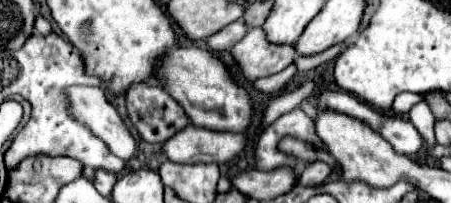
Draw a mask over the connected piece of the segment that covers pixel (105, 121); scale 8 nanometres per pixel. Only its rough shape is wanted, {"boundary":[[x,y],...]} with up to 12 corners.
{"boundary":[[69,88],[77,120],[129,162],[137,140],[105,90]]}

